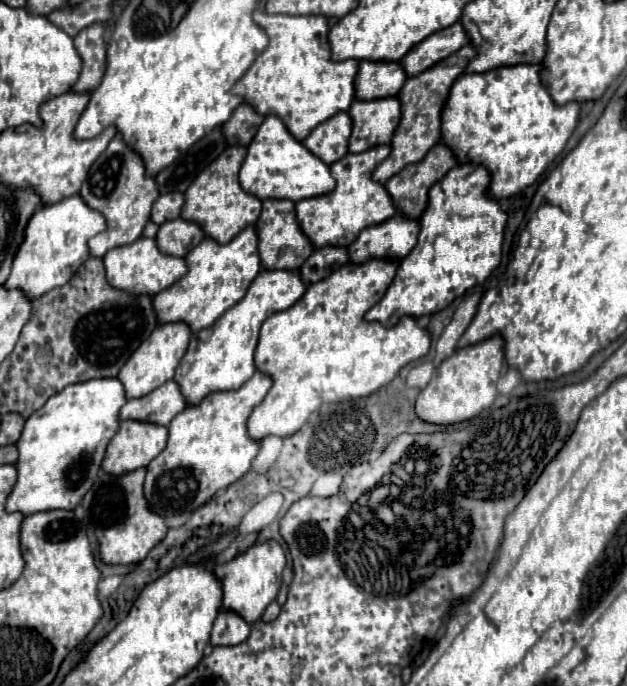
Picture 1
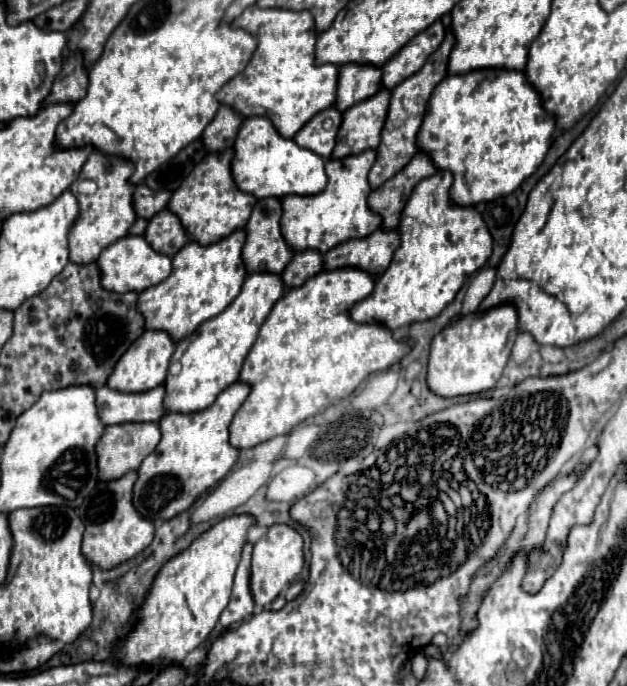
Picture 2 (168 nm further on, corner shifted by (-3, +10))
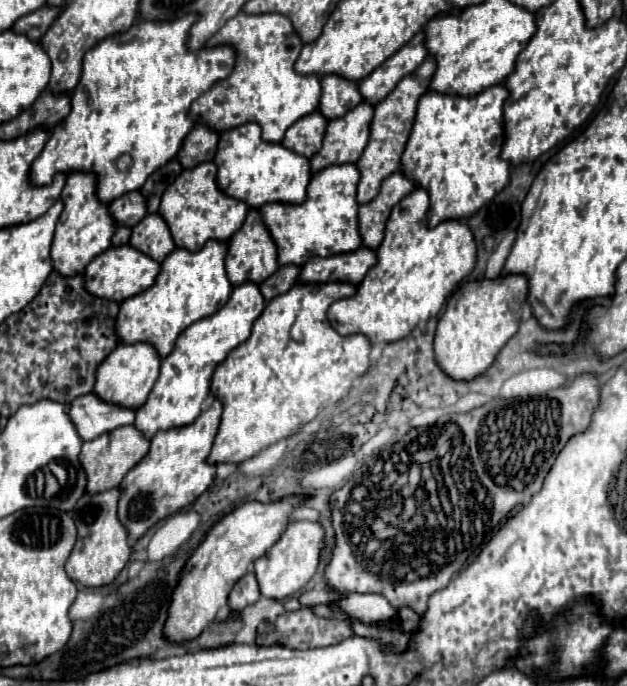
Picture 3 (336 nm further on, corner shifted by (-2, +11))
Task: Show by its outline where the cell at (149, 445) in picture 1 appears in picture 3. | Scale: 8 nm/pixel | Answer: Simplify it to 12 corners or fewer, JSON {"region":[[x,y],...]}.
{"region":[[134,426],[84,442],[86,492],[116,488],[148,454]]}

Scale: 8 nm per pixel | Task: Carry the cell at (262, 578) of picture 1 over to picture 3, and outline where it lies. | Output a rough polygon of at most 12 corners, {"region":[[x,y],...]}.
{"region":[[292,522],[254,562],[262,596],[282,600],[316,574],[326,534]]}

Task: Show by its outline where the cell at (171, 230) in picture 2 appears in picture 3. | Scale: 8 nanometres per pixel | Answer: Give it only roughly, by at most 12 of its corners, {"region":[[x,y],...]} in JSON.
{"region":[[158,214],[132,226],[128,244],[156,262],[174,250]]}

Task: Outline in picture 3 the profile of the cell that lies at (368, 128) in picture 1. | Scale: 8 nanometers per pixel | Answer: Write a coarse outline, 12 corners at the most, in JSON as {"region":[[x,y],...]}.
{"region":[[360,102],[330,120],[312,174],[354,164],[368,144],[374,108]]}

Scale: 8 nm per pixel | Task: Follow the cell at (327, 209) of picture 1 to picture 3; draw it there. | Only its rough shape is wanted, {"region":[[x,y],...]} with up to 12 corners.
{"region":[[328,166],[300,206],[258,208],[278,264],[354,252],[358,168]]}

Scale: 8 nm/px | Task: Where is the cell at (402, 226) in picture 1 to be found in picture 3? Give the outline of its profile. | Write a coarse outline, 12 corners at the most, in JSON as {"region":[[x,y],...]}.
{"region":[[370,248],[310,258],[298,284],[360,284],[374,266]]}

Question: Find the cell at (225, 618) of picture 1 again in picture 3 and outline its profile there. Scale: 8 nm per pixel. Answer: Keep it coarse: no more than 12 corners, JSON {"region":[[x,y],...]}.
{"region":[[246,574],[230,592],[232,610],[260,600],[254,574]]}

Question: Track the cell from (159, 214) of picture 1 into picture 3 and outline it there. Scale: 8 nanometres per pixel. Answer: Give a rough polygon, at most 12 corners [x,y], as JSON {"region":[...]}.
{"region":[[128,192],[112,202],[116,226],[132,228],[146,216],[144,196]]}

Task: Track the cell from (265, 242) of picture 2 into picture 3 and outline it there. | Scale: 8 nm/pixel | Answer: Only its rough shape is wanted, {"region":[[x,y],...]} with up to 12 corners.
{"region":[[258,210],[226,242],[232,286],[260,284],[278,268]]}

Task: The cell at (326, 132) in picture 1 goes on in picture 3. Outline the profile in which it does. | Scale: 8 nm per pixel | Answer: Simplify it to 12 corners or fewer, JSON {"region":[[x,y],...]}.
{"region":[[312,112],[294,122],[284,148],[312,158],[322,148],[326,118]]}

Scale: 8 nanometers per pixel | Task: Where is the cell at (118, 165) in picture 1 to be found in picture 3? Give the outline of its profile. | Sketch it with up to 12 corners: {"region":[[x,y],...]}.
{"region":[[70,174],[50,258],[82,274],[116,226],[94,174]]}

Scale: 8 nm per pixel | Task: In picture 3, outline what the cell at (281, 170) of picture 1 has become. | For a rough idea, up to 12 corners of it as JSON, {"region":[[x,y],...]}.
{"region":[[258,124],[222,132],[226,196],[302,204],[308,158],[264,142]]}

